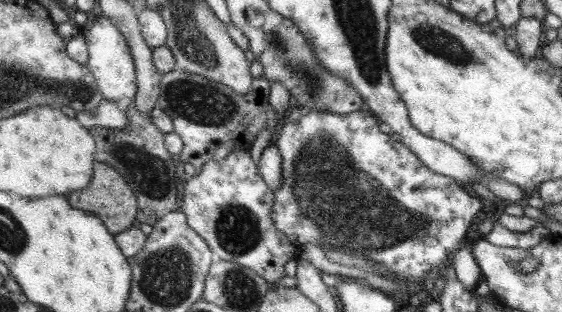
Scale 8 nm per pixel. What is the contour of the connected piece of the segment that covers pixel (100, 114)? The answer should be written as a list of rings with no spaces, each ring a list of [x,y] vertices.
[[[103,100],[94,113],[79,111],[76,113],[75,119],[83,128],[91,131],[93,128],[102,128],[103,130],[122,129],[129,124],[126,110],[126,103]]]

